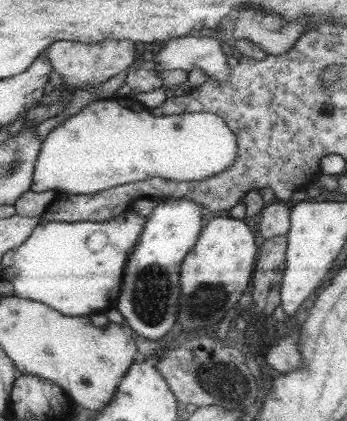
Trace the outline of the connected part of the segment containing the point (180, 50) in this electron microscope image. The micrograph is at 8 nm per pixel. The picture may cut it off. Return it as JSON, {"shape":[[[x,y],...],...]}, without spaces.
{"shape":[[[220,35],[176,38],[166,42],[157,54],[154,64],[162,70],[181,68],[187,72],[200,68],[207,77],[226,81],[230,66],[226,62],[229,51],[227,39]]]}

